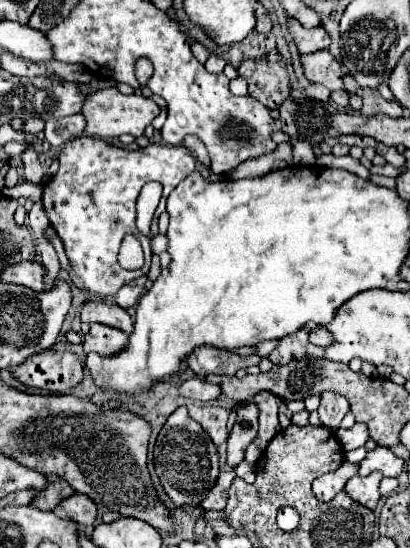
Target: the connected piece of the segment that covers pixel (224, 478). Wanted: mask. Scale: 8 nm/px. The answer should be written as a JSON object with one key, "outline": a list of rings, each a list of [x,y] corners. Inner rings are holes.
{"outline":[[[233,470],[221,472],[217,478],[217,484],[213,486],[213,490],[209,492],[209,496],[201,502],[201,508],[207,511],[221,511],[227,504],[227,492],[235,478]]]}

